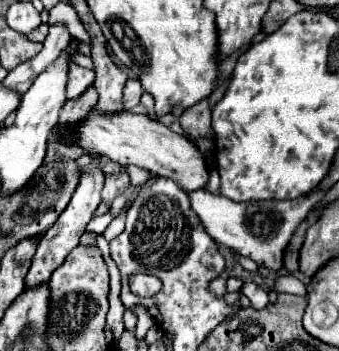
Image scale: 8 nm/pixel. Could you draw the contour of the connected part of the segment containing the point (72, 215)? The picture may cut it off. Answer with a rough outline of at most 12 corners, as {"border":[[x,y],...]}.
{"border":[[101,153],[91,163],[61,219],[45,233],[25,287],[47,283],[79,245],[101,203]]}

